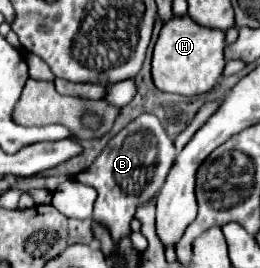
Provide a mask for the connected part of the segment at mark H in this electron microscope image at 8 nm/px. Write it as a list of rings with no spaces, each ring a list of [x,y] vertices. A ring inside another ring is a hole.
[[[174,16],[160,30],[152,54],[152,80],[162,92],[196,96],[208,92],[220,78],[224,68],[224,32],[204,28],[192,22],[190,16]]]

